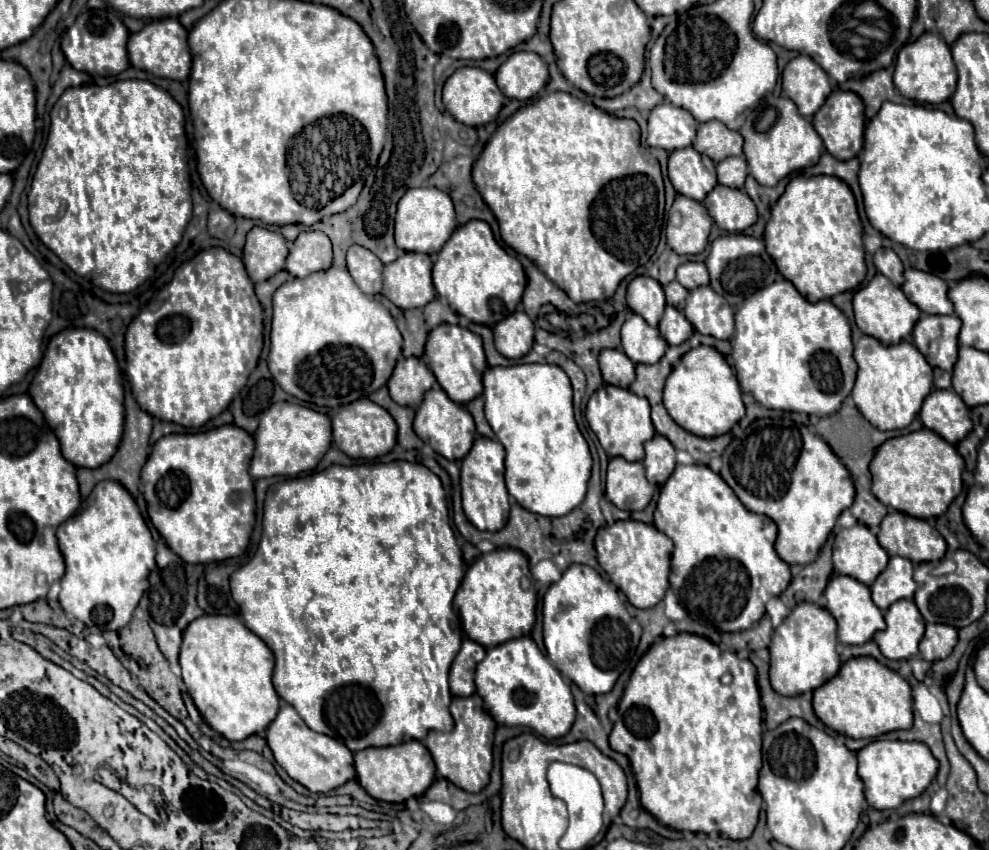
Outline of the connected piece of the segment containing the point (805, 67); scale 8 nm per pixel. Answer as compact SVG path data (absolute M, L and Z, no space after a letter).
M800 54L800 56L792 58L792 60L786 64L786 68L784 68L784 72L782 72L782 90L786 92L786 96L788 96L790 100L796 102L798 112L800 112L802 116L808 116L808 118L810 118L810 116L824 104L824 100L828 98L828 94L832 92L832 84L830 84L828 74L826 74L810 56Z

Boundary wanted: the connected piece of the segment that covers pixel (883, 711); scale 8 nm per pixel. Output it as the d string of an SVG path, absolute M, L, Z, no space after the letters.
M870 656L846 660L832 680L814 690L812 704L824 726L850 738L874 738L890 730L912 726L910 684Z

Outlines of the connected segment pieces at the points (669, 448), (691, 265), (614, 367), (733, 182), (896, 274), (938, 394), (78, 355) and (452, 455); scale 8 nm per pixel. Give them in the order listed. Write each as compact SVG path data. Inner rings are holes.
M656 434L644 444L644 450L646 456L642 464L646 468L646 478L654 486L662 486L676 466L676 448L666 436Z
M692 260L684 262L682 266L678 266L676 280L680 284L684 284L684 288L688 288L688 290L694 290L694 288L704 286L704 284L710 282L704 262L692 262Z
M622 350L600 352L600 370L608 384L628 388L634 380L634 362Z
M728 156L716 164L718 182L730 188L744 188L744 180L748 176L748 164L742 156Z
M880 248L874 252L874 266L878 268L878 272L882 272L888 280L892 280L892 284L900 286L904 282L902 278L902 262L896 256L894 250L890 248Z
M932 390L922 404L920 420L950 444L958 444L972 430L970 408L952 390Z
M66 328L54 334L30 384L30 396L60 440L62 456L74 466L106 464L122 436L124 390L108 340L92 328Z
M432 388L424 394L424 400L416 410L414 430L426 444L430 444L438 454L442 454L448 460L462 460L470 452L476 436L476 426L470 412L464 406L450 400L442 388Z

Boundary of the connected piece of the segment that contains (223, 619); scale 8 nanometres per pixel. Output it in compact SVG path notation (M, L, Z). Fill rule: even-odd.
M200 616L182 636L182 680L202 718L228 740L264 732L276 718L280 698L272 686L274 654L236 616Z

